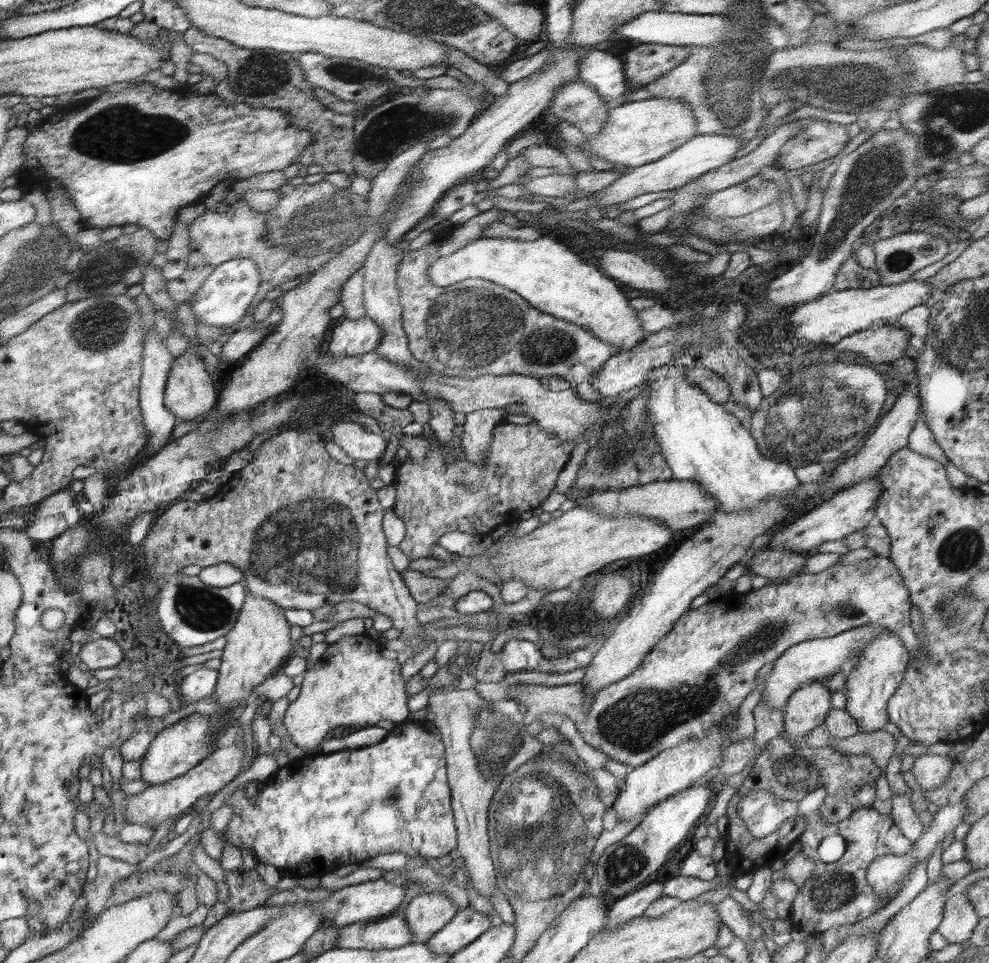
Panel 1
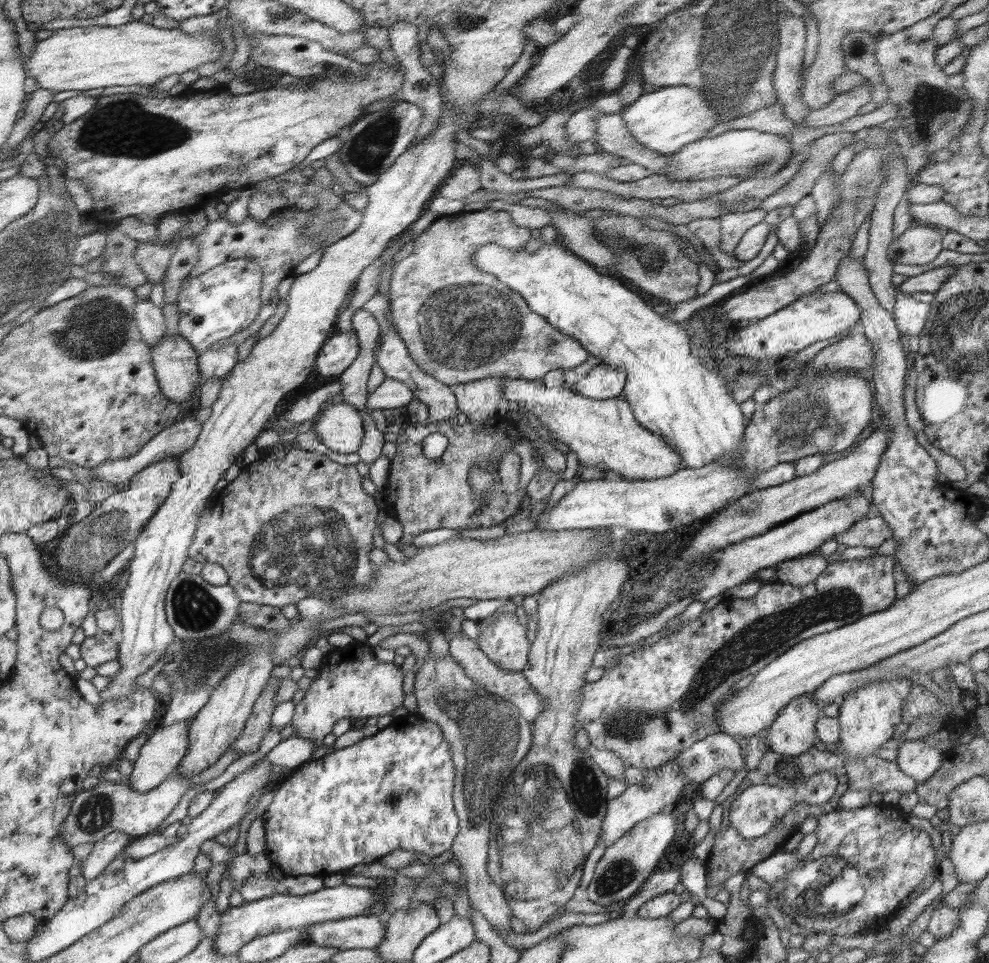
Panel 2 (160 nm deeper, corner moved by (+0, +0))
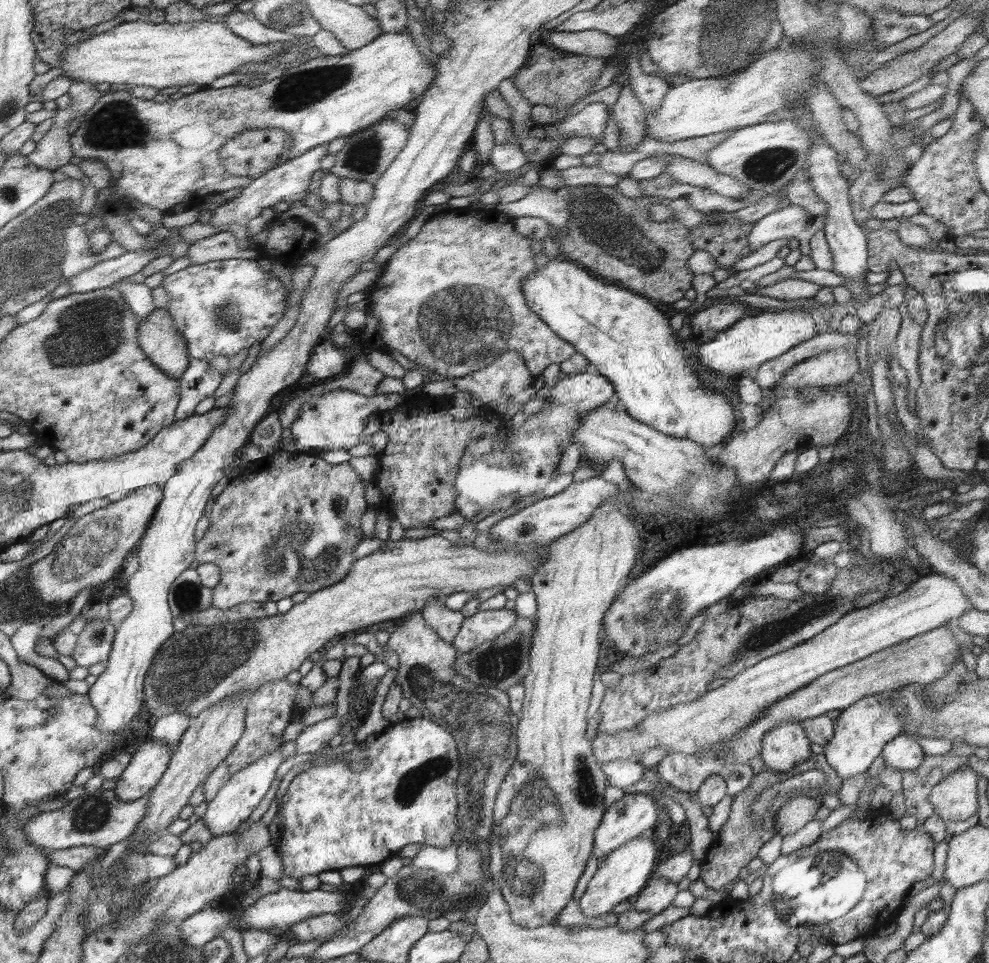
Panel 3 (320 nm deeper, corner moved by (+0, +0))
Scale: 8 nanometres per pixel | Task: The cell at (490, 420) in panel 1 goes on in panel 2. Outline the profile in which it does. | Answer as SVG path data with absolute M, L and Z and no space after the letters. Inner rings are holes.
M504 377L481 378L479 381L452 385L457 407L466 414L470 423L488 419L503 420L508 410L508 399L503 389Z

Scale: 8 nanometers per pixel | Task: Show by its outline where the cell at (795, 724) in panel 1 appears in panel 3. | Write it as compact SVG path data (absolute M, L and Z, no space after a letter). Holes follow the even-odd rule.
M788 721L774 727L763 736L763 749L759 752L764 768L774 772L788 772L813 753L803 722Z

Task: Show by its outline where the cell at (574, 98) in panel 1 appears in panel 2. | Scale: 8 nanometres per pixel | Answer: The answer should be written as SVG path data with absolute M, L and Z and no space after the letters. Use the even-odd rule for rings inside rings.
M602 113L597 120L596 142L599 150L626 158L630 163L648 168L652 173L663 172L669 163L669 155L660 154L640 144L629 131L621 113Z

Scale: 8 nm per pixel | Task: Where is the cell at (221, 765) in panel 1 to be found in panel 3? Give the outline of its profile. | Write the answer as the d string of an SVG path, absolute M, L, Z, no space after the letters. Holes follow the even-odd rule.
M99 789L72 799L64 807L41 812L27 820L24 826L27 840L36 846L50 850L71 849L73 846L93 846L107 849L112 844L128 838L142 825L143 818L150 812L150 796L144 796L134 802L124 802L114 790Z

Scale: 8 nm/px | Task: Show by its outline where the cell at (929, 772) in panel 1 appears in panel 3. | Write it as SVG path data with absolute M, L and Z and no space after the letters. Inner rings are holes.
M896 735L888 742L882 752L885 766L891 766L896 770L914 770L920 766L924 758L922 747L911 736Z

